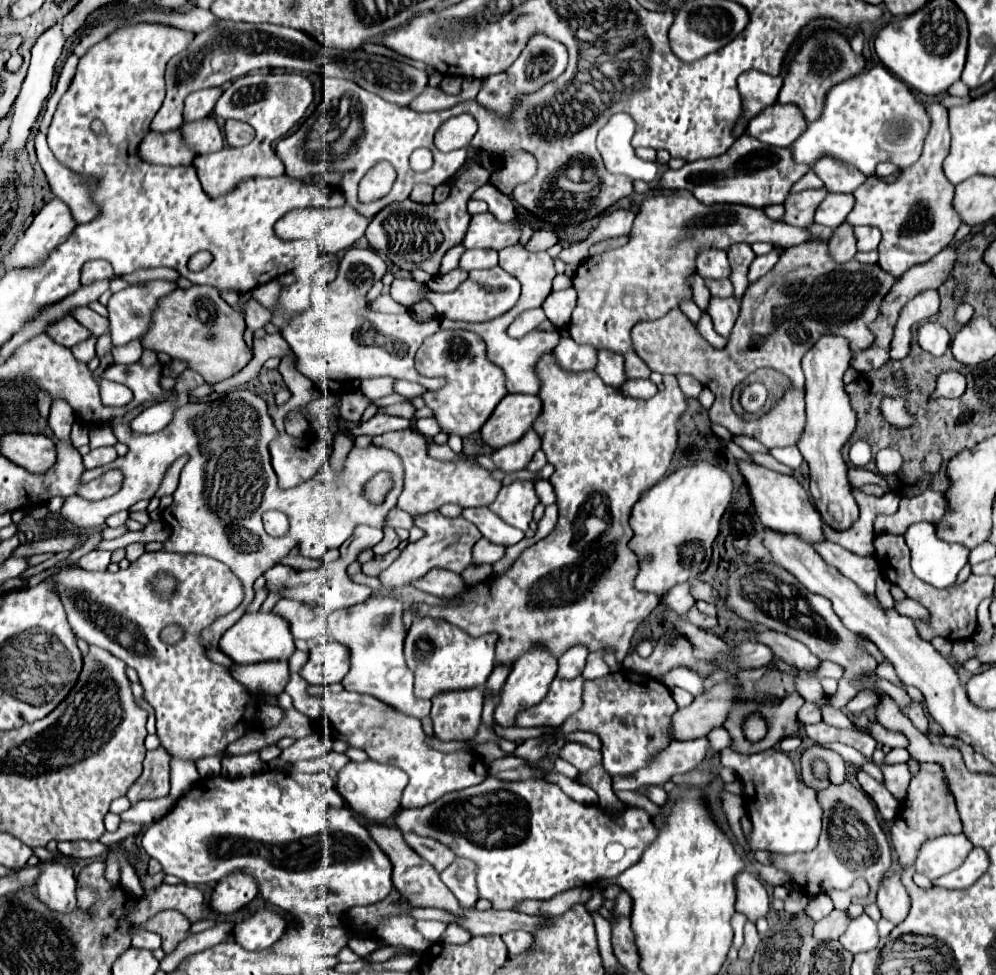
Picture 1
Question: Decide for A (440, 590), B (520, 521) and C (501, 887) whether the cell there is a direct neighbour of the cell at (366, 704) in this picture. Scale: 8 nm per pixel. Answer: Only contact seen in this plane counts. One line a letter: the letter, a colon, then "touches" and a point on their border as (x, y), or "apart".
A: apart
B: apart
C: touches (445, 795)

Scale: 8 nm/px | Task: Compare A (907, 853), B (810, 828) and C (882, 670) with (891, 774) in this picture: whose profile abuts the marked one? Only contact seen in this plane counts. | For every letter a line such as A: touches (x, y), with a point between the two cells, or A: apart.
A: touches (907, 792)
B: apart
C: apart

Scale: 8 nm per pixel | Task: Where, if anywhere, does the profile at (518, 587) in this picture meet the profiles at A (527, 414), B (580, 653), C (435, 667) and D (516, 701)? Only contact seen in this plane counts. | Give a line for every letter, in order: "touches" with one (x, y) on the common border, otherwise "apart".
A: touches (540, 412)
B: touches (575, 646)
C: touches (465, 631)
D: touches (532, 649)

